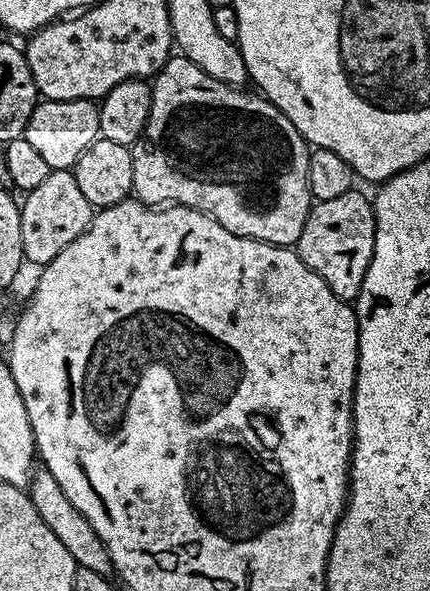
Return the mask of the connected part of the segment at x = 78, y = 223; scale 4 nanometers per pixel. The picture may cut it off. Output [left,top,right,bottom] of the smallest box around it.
[20,170,96,264]

